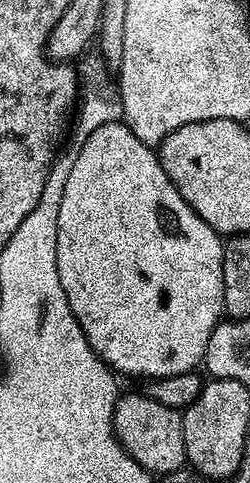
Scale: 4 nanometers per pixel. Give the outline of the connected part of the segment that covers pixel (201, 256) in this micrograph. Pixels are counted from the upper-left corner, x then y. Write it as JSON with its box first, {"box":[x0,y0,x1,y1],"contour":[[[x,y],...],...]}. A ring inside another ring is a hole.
{"box":[56,120,224,379],"contour":[[[123,120],[102,123],[102,127],[98,127],[96,131],[90,131],[86,143],[82,143],[75,150],[74,167],[70,167],[70,179],[66,179],[66,191],[62,195],[62,208],[58,211],[58,247],[56,250],[58,251],[58,279],[62,279],[62,291],[66,291],[66,299],[68,300],[70,311],[74,311],[74,319],[78,319],[78,323],[82,327],[82,331],[90,343],[90,347],[105,363],[107,363],[109,369],[120,375],[125,373],[128,377],[144,377],[143,379],[151,379],[153,377],[190,373],[203,362],[206,343],[210,343],[210,335],[214,331],[214,327],[220,324],[222,314],[224,313],[224,288],[222,287],[222,255],[224,254],[224,241],[222,240],[221,234],[215,233],[215,231],[188,206],[186,199],[182,199],[182,195],[178,195],[174,183],[170,183],[170,179],[162,167],[157,150],[151,145],[142,143],[142,139],[138,139],[138,135],[134,135],[134,131],[130,131],[130,127],[124,124]]]}

